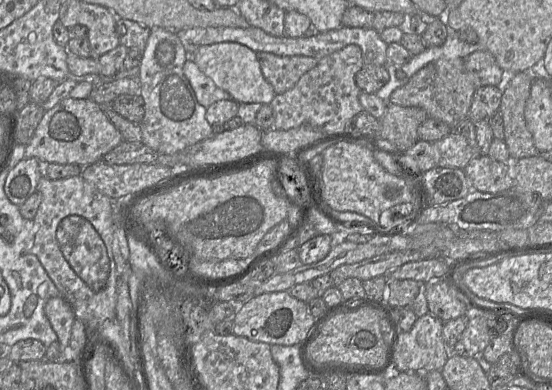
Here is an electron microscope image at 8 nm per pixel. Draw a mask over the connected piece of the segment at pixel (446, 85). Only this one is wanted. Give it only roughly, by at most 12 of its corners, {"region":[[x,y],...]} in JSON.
{"region":[[463,58],[427,63],[389,103],[421,108],[454,129],[475,85]]}

